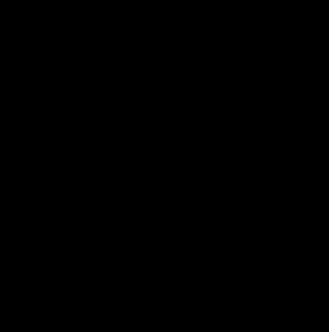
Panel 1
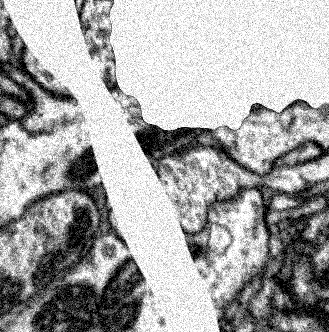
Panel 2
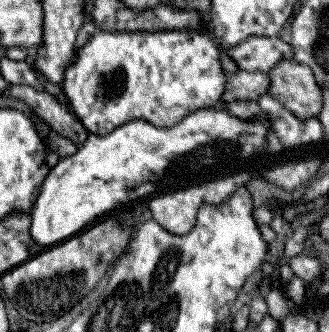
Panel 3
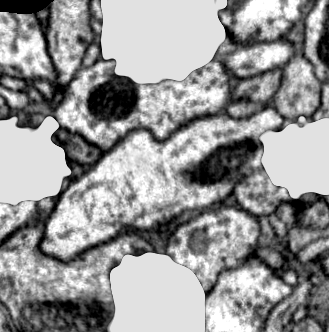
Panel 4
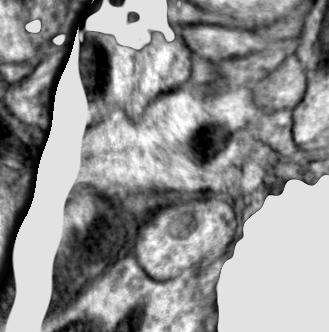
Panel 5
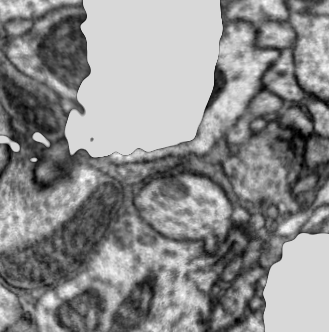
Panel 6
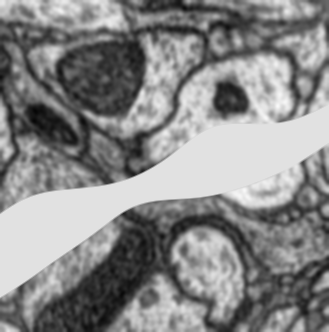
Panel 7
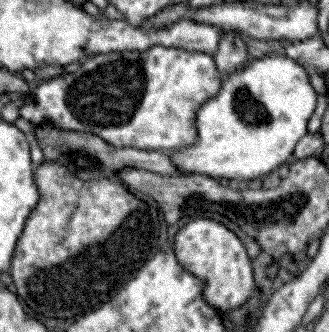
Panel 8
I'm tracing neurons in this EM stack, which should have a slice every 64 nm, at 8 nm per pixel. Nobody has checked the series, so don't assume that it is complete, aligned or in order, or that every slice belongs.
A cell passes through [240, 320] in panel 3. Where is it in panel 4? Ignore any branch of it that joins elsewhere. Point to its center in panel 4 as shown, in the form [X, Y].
[280, 316]

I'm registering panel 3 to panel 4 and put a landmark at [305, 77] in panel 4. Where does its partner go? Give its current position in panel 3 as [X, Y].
[303, 77]

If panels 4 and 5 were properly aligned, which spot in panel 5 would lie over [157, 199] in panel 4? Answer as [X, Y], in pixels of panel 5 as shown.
[135, 174]

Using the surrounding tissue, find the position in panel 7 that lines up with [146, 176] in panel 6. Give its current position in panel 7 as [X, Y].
[173, 219]

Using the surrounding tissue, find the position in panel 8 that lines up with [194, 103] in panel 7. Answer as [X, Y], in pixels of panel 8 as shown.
[214, 132]

